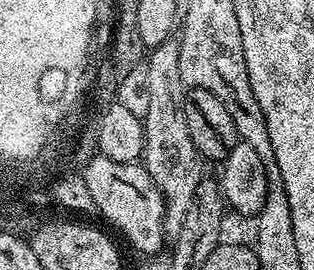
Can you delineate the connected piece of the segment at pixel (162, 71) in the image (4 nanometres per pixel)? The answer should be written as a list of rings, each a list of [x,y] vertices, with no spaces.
[[[178,38],[150,48],[145,59],[145,74],[149,85],[149,113],[143,120],[143,154],[141,165],[153,177],[163,195],[163,230],[173,237],[185,225],[185,213],[197,193],[199,180],[204,178],[204,160],[199,154],[193,137],[189,137],[189,121],[185,117],[188,88],[181,81],[181,64],[178,60]]]

